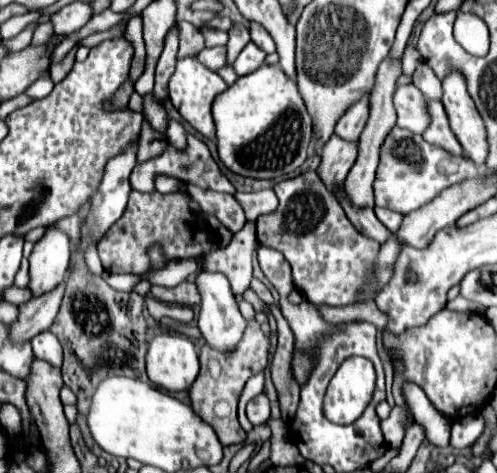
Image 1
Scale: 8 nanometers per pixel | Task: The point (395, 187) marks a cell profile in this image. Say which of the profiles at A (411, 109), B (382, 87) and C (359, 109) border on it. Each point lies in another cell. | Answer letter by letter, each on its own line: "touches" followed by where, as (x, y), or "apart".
A: touches (408, 129)
B: touches (378, 164)
C: apart

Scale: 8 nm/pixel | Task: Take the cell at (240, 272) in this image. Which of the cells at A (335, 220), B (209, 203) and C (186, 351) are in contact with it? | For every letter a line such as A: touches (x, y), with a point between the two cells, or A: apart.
A: touches (256, 233)
B: touches (240, 229)
C: apart

